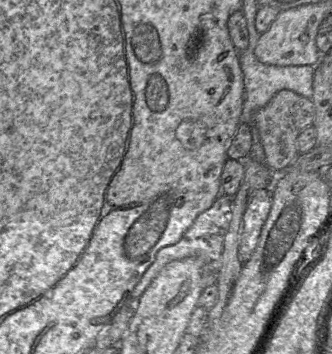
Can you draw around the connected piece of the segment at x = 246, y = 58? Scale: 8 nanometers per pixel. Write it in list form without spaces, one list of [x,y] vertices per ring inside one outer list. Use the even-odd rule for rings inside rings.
[[[248,48],[239,52],[240,67],[244,76],[244,101],[240,122],[250,126],[252,134],[252,145],[249,157],[253,160],[265,163],[265,153],[260,140],[259,132],[253,124],[253,114],[264,107],[271,98],[279,91],[287,89],[307,98],[313,96],[314,66],[274,66],[261,63],[254,54],[255,48]]]

